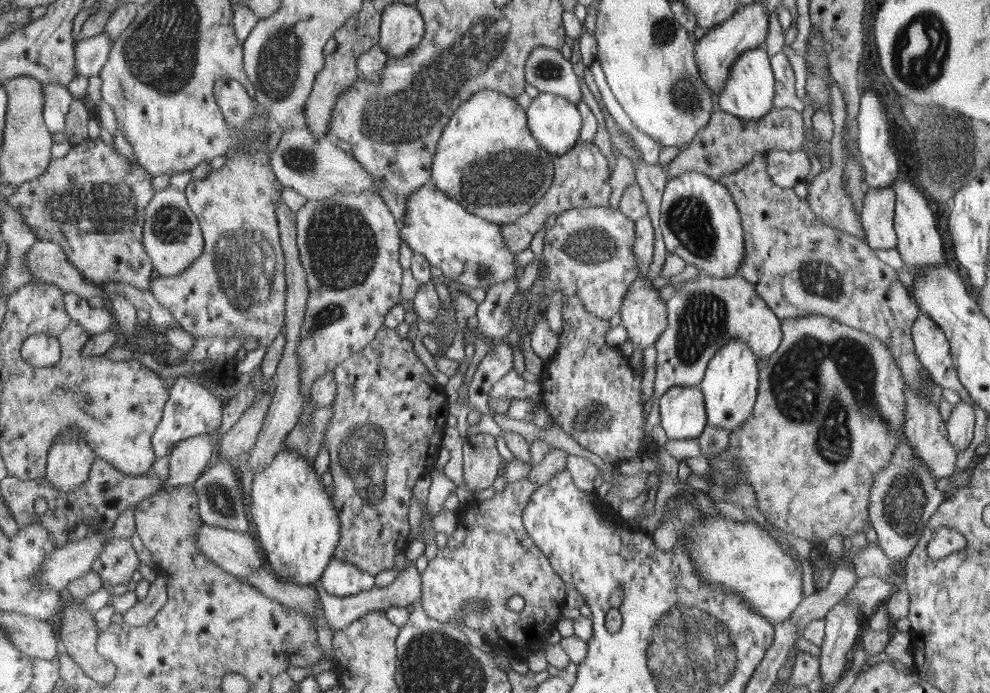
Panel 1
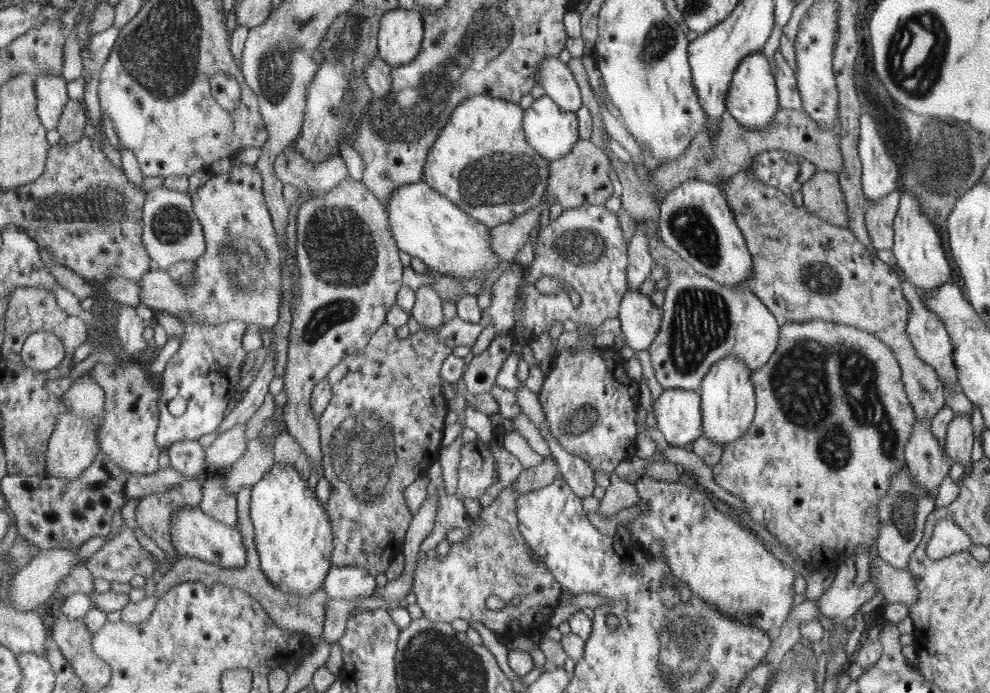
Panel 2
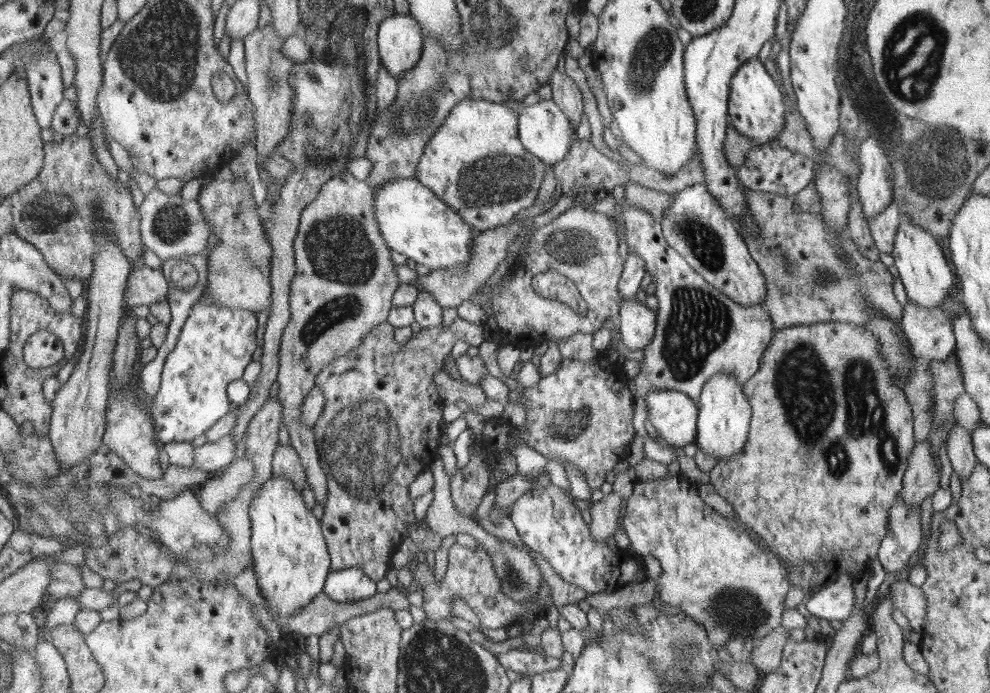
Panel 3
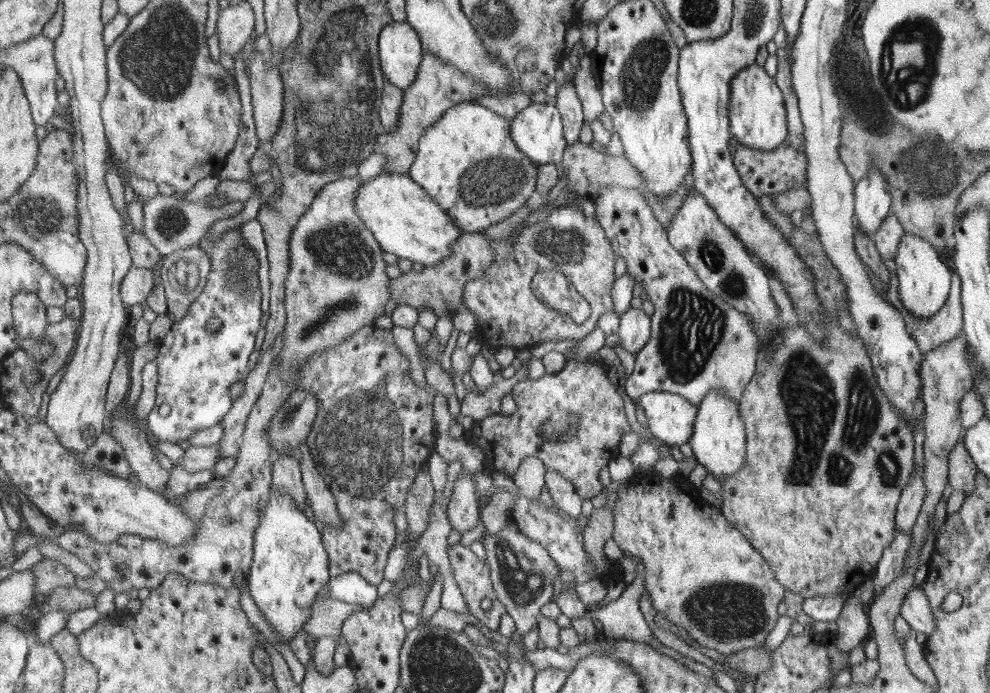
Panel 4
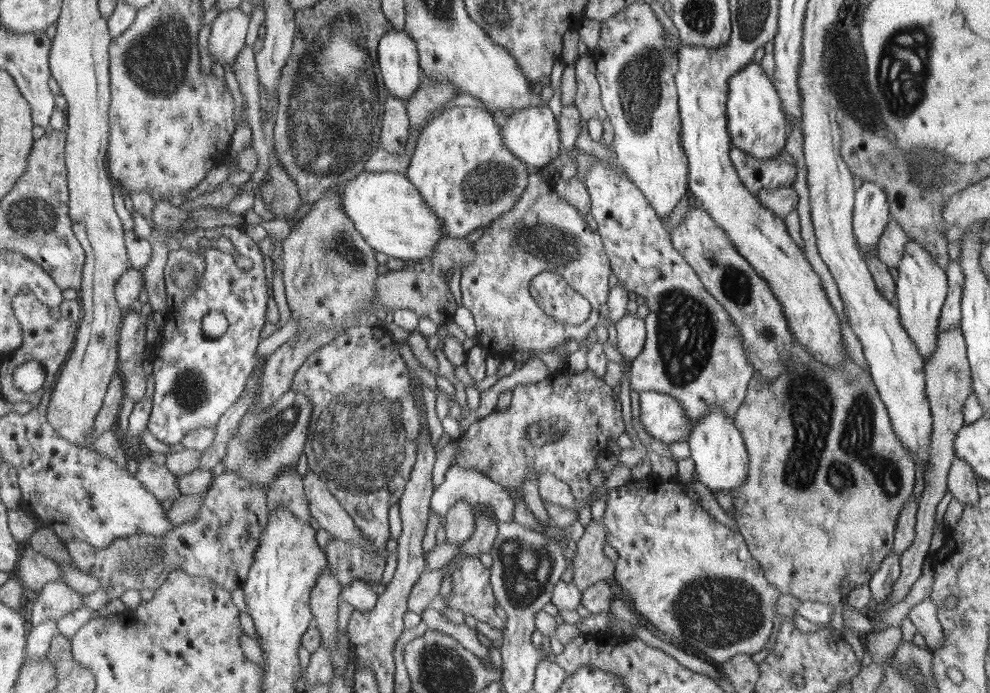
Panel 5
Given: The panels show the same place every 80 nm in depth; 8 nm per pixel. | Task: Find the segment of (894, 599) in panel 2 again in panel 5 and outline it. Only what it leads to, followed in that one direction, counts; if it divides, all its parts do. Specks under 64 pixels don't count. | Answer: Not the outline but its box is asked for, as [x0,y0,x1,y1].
[907,599,944,651]

